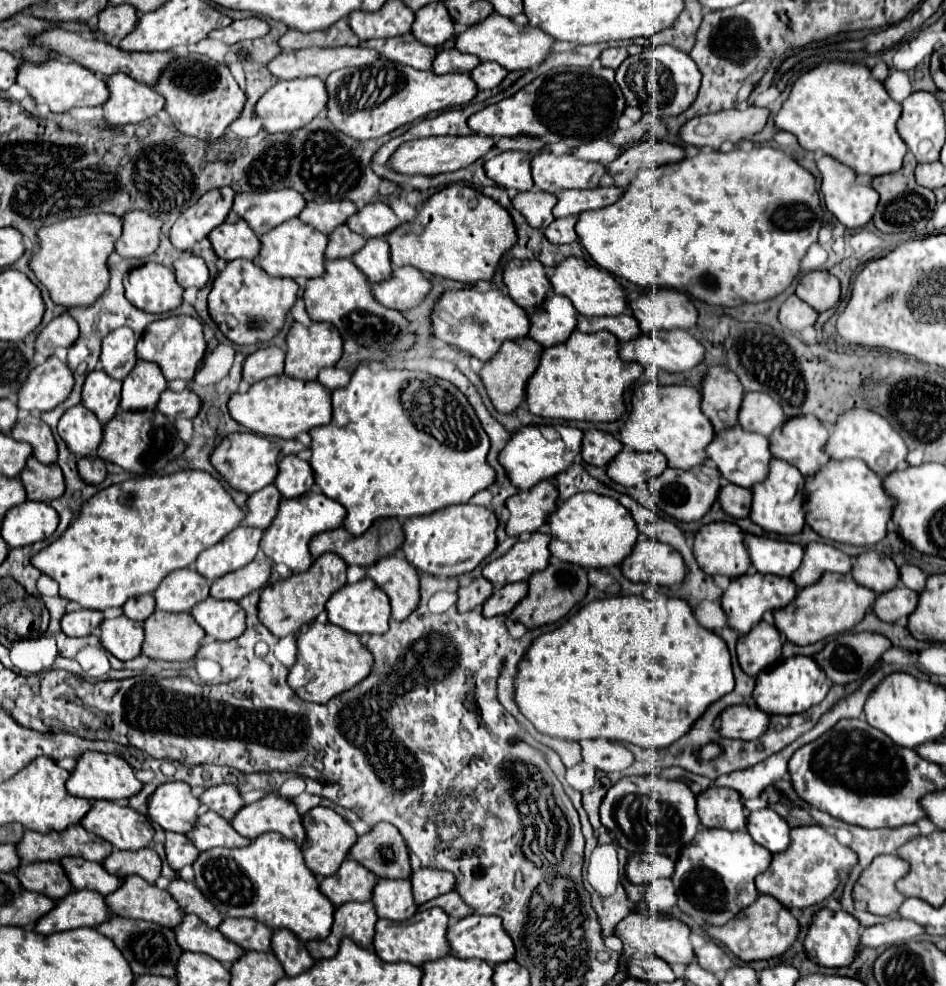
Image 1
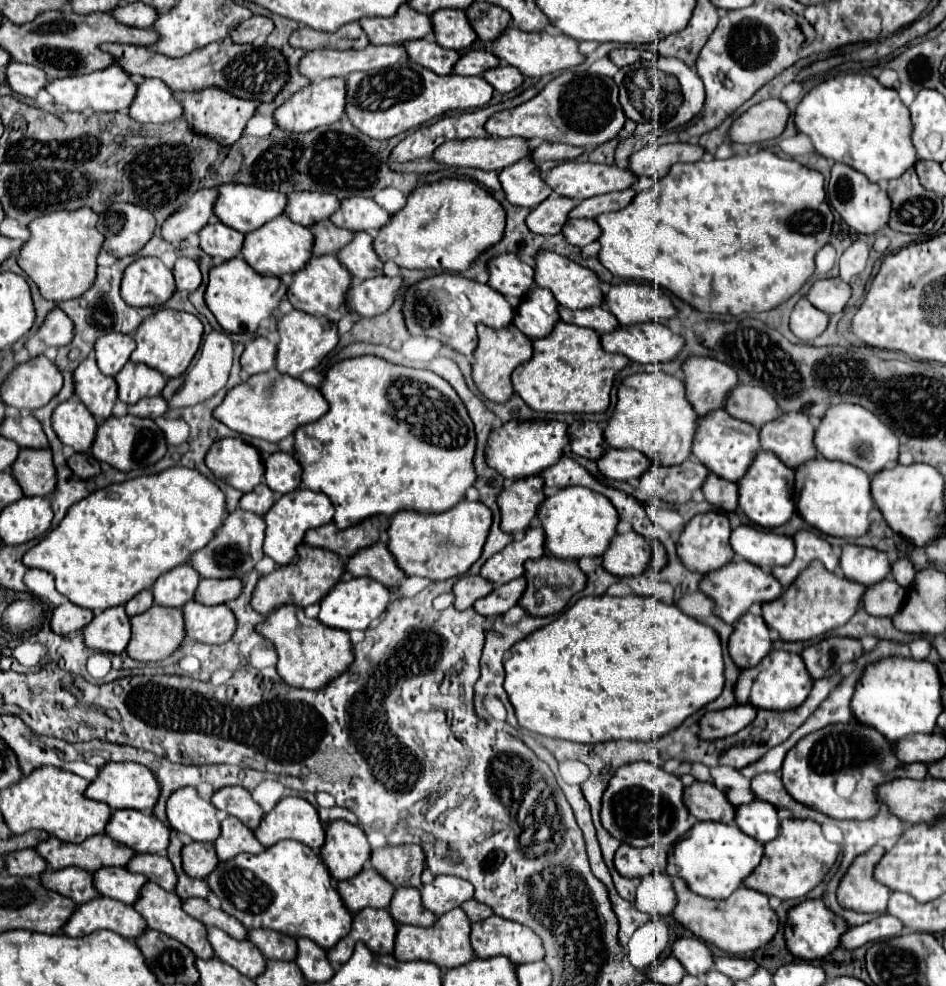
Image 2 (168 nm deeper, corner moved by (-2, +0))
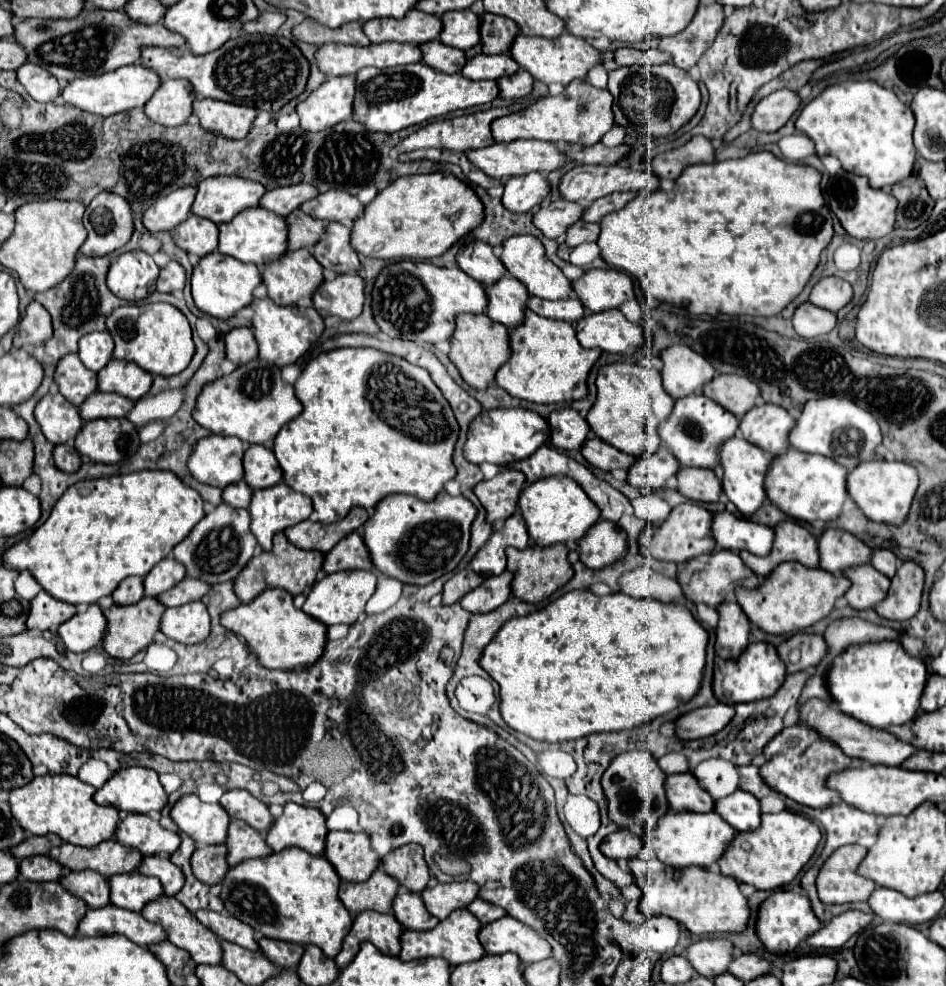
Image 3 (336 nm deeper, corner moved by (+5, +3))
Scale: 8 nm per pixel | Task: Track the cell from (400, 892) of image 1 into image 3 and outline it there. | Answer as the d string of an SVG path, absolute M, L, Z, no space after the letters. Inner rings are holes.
M401 890L393 902L393 914L401 922L405 930L431 930L439 924L435 916L431 916L423 904L421 894Z

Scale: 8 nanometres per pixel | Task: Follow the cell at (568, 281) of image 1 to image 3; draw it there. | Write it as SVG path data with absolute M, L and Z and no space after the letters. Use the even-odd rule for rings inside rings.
M527 234L527 236L507 238L503 242L503 252L501 252L499 260L503 262L503 266L507 268L507 272L511 276L515 276L519 282L525 284L525 288L531 296L539 296L539 298L545 298L545 300L559 300L559 298L573 296L571 280L567 280L563 276L563 272L545 256L545 248L535 236Z

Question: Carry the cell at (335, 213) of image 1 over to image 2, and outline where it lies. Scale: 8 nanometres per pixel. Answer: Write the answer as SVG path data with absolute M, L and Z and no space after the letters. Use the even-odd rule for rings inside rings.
M292 193L290 205L286 207L286 215L304 227L312 227L318 221L330 219L332 213L340 209L340 199L330 193Z

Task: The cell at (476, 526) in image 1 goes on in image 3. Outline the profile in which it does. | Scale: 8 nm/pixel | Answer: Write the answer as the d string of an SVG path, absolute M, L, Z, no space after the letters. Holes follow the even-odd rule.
M439 492L431 502L423 502L415 496L407 494L391 494L385 496L377 506L375 514L363 524L363 542L371 554L371 564L381 574L401 580L403 584L425 586L439 576L453 572L461 562L469 548L469 528L475 520L475 506L463 496L449 496L447 492Z

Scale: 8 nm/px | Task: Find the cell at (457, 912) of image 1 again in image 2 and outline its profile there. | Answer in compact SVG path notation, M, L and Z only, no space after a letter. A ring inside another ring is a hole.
M468 899L468 901L464 901L460 907L462 907L462 911L468 915L468 919L470 919L472 923L484 921L484 919L488 919L488 917L492 915L492 909L486 907L486 905L482 905L482 903L478 903L476 899Z

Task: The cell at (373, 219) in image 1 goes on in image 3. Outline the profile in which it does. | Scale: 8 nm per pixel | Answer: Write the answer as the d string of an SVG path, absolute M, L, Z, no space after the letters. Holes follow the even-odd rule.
M345 190L323 192L313 200L303 202L299 208L313 218L343 224L351 224L359 214L363 214L363 204Z

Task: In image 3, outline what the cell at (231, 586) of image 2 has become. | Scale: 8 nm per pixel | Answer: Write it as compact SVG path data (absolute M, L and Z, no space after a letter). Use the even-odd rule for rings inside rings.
M183 578L179 584L175 584L171 590L163 592L157 596L157 600L163 606L181 606L193 600L201 600L203 594L207 594L211 586L207 586L205 582L195 582L195 578Z

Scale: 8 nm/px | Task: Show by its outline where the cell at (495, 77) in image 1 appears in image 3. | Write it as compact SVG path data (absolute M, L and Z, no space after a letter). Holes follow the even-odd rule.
M525 70L515 74L515 78L499 78L499 94L505 100L511 98L525 98L533 90L533 76Z

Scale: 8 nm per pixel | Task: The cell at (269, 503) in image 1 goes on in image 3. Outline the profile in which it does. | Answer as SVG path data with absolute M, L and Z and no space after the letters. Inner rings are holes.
M243 480L229 484L223 490L223 502L227 502L233 508L247 508L249 502L251 502L251 488Z

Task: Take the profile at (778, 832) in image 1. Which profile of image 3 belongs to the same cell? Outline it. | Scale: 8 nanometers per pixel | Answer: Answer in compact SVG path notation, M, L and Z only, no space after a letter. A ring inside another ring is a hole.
M735 790L733 794L715 800L715 812L739 832L755 830L761 824L759 800L743 790Z

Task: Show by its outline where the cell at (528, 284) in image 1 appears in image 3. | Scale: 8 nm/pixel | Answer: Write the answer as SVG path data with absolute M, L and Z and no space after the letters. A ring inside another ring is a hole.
M477 240L467 242L465 246L461 246L455 260L457 260L457 266L465 274L475 278L483 286L491 286L505 272L505 266L493 254L493 248L483 244L483 242L477 242Z

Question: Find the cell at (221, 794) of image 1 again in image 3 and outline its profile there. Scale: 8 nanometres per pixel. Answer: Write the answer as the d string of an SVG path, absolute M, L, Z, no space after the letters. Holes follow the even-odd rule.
M227 790L221 798L221 806L231 818L243 820L259 832L267 832L275 822L269 806L251 796L247 790Z

